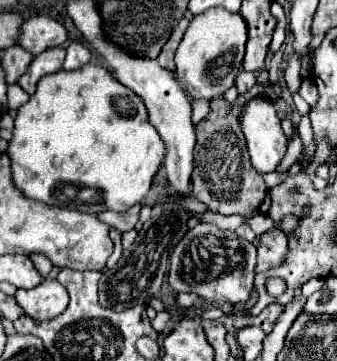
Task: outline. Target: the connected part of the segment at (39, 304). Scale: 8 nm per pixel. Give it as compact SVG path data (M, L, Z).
M43 279L33 289L17 289L17 303L33 321L49 321L61 315L69 305L67 289L57 279Z

